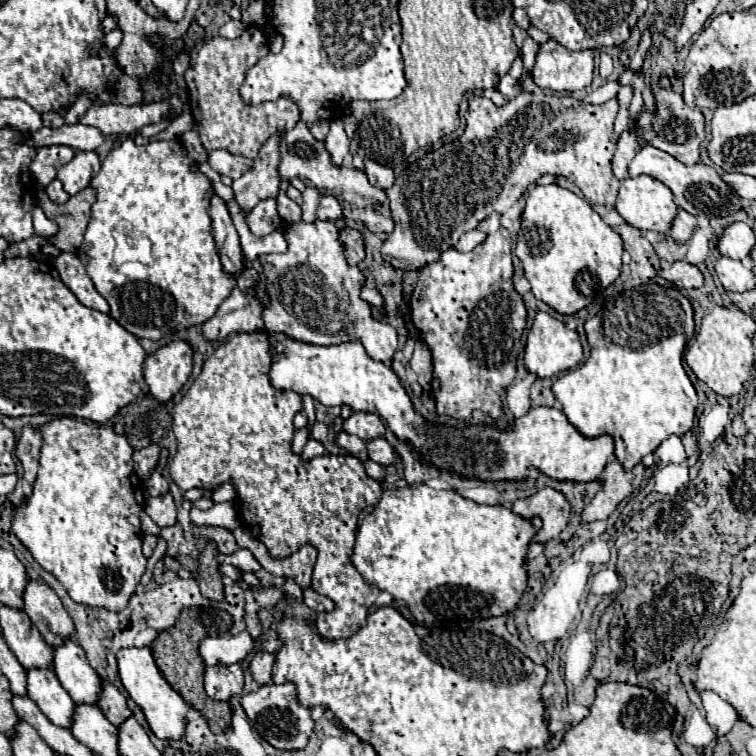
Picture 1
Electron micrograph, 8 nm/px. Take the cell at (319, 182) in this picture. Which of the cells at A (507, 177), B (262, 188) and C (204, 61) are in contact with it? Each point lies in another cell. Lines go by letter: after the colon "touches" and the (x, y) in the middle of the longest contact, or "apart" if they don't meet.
A: touches (390, 213)
B: touches (280, 157)
C: touches (293, 126)

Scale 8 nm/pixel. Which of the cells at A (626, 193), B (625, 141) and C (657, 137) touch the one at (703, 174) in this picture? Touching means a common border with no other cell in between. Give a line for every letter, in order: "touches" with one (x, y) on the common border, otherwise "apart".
A: touches (660, 182)
B: touches (630, 161)
C: touches (668, 154)

